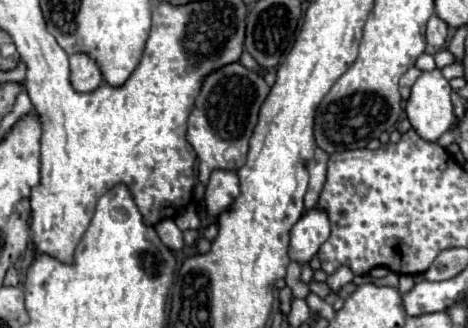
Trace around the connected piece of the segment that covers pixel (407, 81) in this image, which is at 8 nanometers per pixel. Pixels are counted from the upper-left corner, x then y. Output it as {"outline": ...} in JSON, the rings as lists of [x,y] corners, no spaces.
{"outline":[[[412,66],[412,68],[400,78],[400,94],[402,94],[404,100],[408,100],[408,96],[410,96],[410,88],[412,88],[412,84],[416,82],[416,78],[418,78],[420,74],[422,74],[422,70],[416,68],[416,66]]]}

